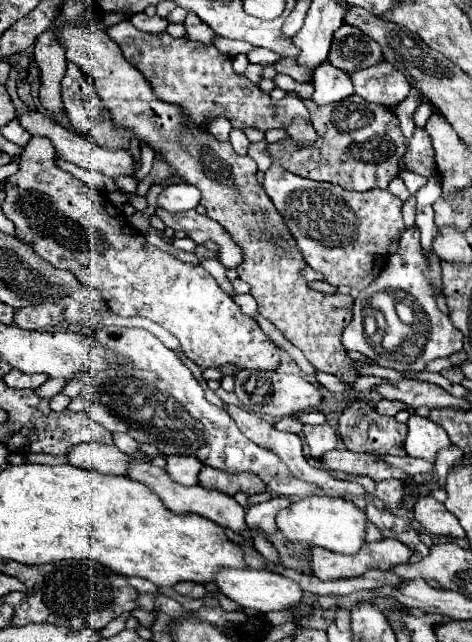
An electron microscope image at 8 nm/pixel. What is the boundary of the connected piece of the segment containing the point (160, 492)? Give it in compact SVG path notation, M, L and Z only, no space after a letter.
M129 456L127 478L135 480L135 482L141 482L147 488L151 488L159 496L159 500L173 512L179 512L179 514L193 512L193 514L199 514L199 516L205 516L205 518L217 522L219 526L229 526L233 532L245 530L245 510L231 496L227 496L219 490L207 490L207 488L201 488L199 484L197 486L181 486L181 484L173 482L163 468L153 466L151 462L145 462L137 456Z

